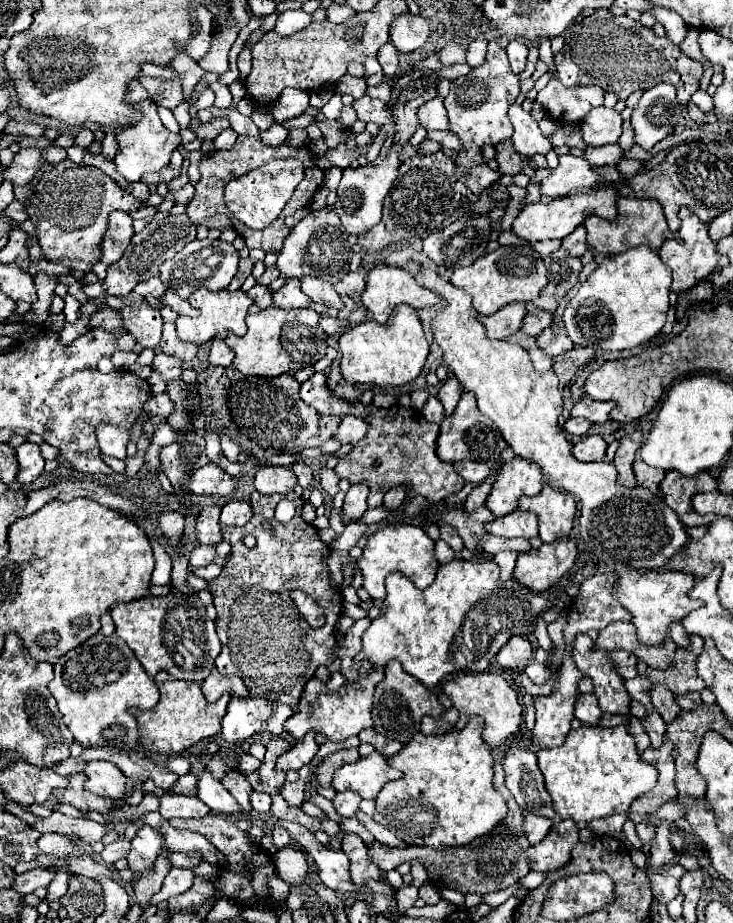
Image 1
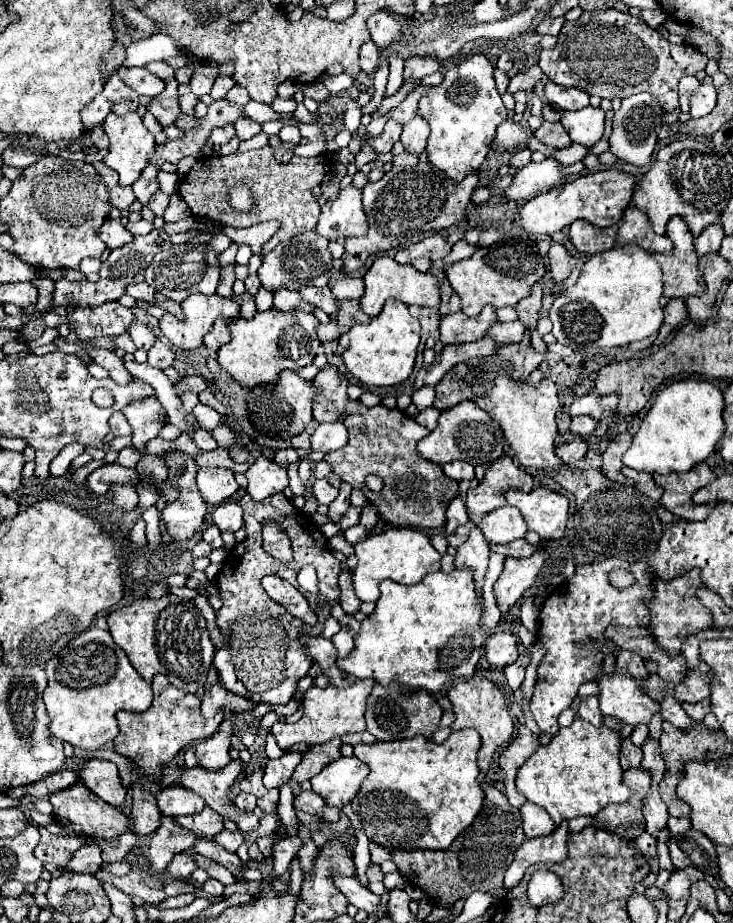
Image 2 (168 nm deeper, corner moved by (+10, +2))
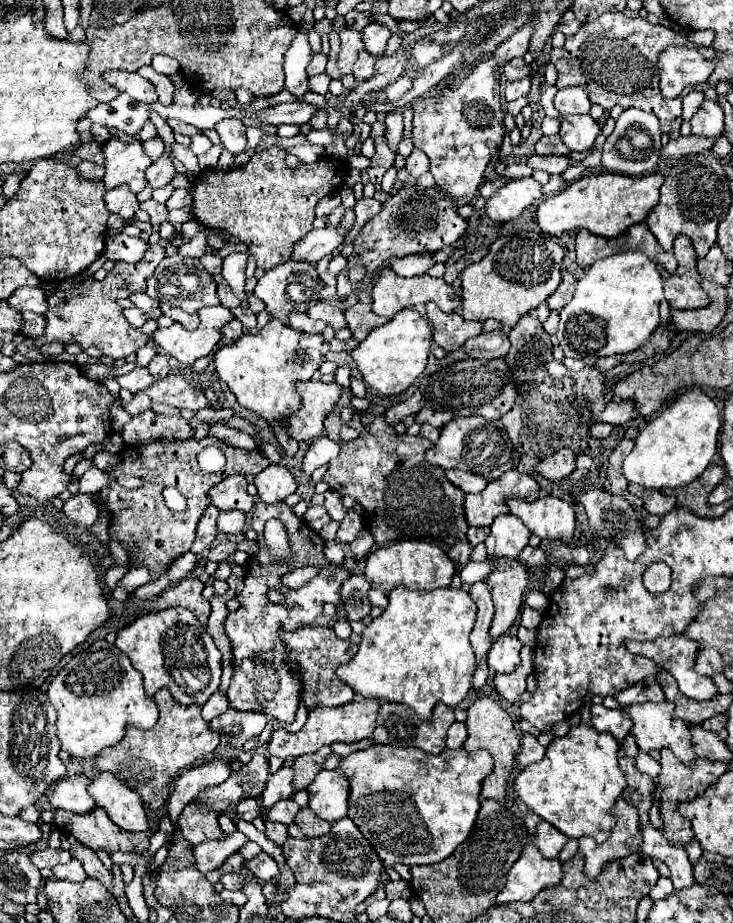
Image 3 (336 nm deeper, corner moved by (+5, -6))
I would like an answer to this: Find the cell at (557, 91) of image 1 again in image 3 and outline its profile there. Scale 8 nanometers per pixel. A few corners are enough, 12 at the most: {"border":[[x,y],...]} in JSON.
{"border":[[577,86],[561,88],[555,108],[563,114],[589,114],[587,92]]}

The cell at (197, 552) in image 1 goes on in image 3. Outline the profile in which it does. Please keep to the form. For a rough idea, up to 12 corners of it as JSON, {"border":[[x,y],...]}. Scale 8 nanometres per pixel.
{"border":[[221,542],[209,550],[211,562],[225,562],[235,552],[235,542]]}

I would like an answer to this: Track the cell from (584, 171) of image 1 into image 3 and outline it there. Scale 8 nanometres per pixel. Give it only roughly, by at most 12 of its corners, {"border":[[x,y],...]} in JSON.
{"border":[[533,178],[511,180],[487,200],[495,222],[517,218],[543,198]]}

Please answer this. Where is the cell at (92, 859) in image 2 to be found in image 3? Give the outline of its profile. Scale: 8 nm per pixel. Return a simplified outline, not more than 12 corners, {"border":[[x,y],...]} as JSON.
{"border":[[79,860],[55,866],[59,880],[81,882],[87,878]]}

